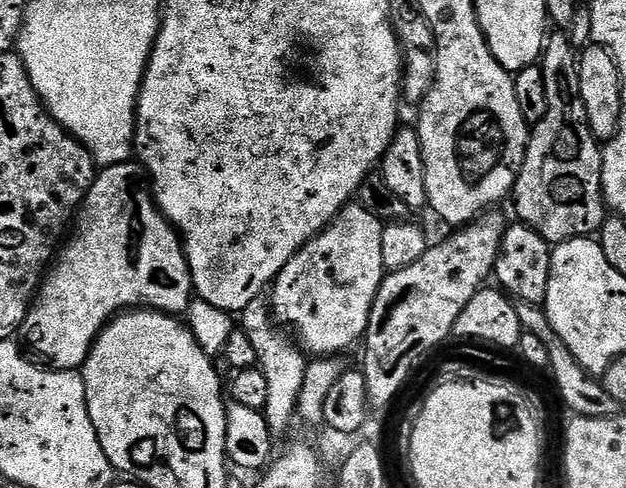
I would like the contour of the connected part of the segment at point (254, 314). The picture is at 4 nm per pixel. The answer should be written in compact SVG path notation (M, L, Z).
M261 302L248 305L245 311L241 312L240 327L252 341L252 349L256 349L258 367L264 373L264 377L268 377L268 401L264 414L271 431L279 433L289 425L290 418L295 418L300 389L304 385L307 356L303 354L299 344L289 334L279 330L272 318L269 306L263 305Z

